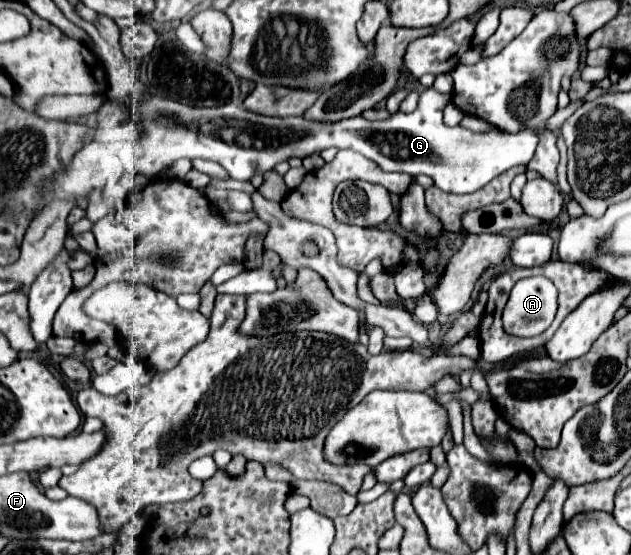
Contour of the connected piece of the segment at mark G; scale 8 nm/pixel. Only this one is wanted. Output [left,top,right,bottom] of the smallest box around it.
[131,87,538,193]

